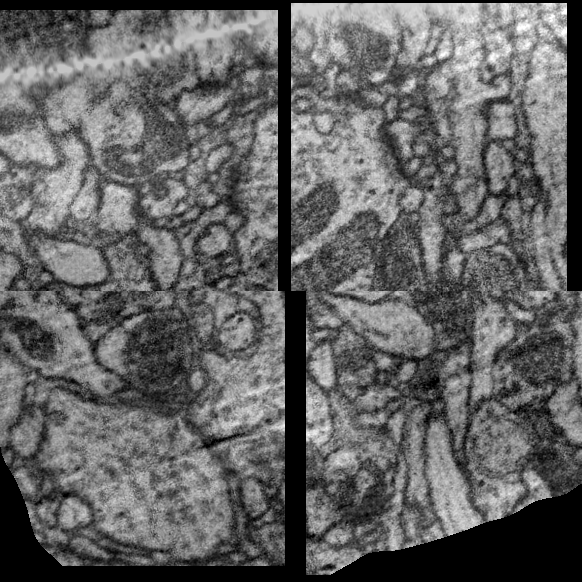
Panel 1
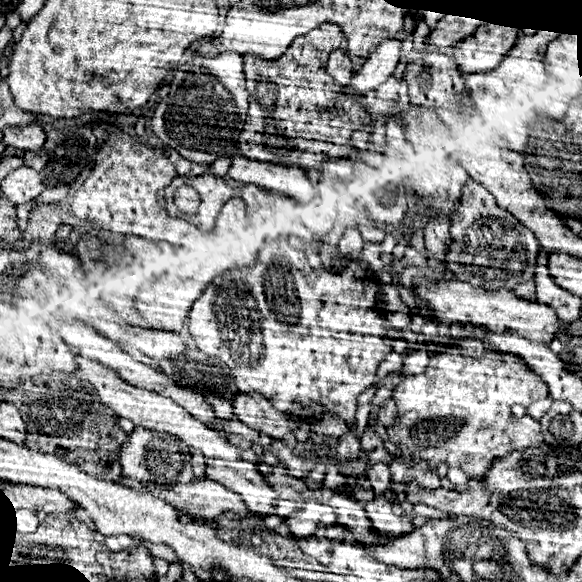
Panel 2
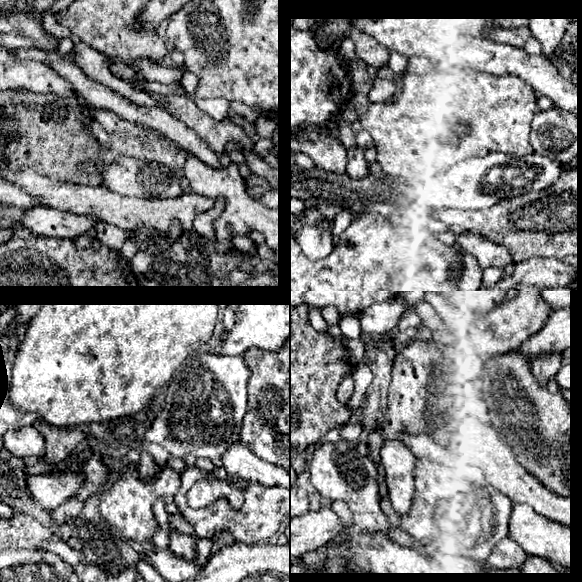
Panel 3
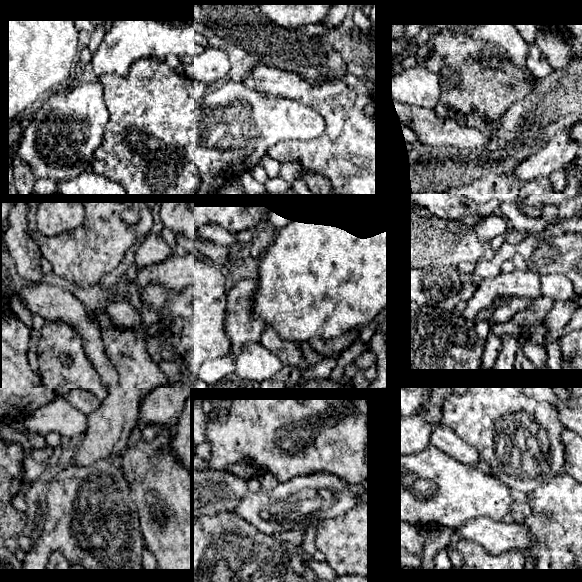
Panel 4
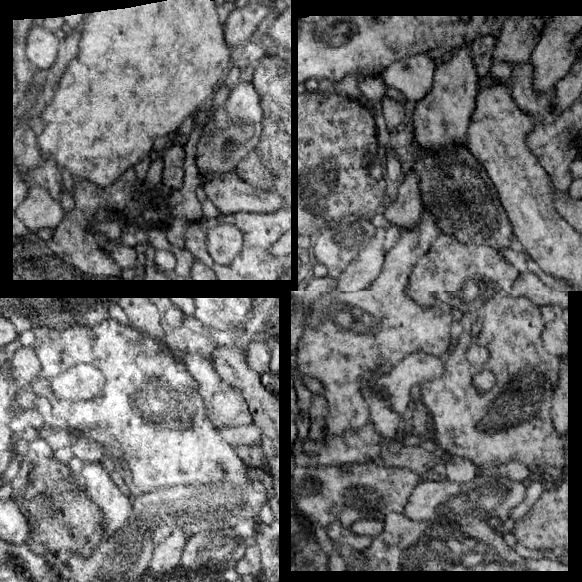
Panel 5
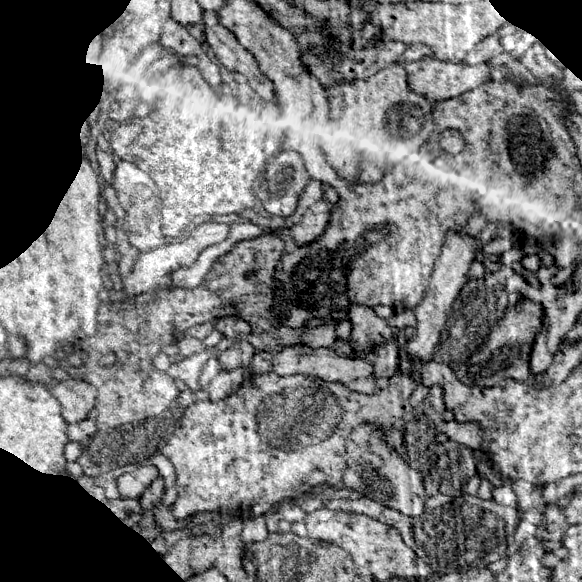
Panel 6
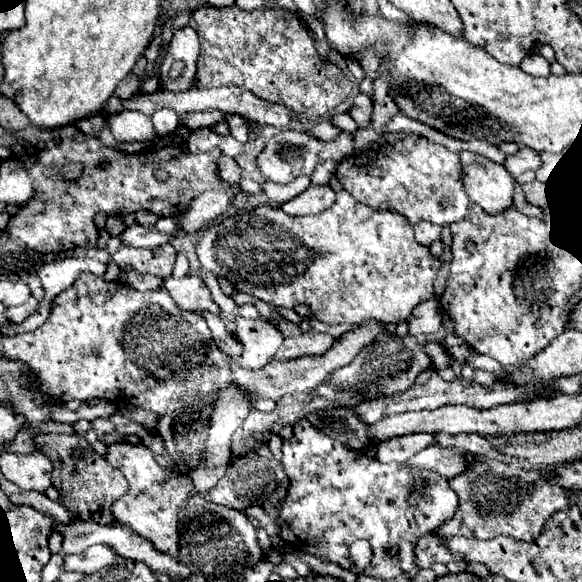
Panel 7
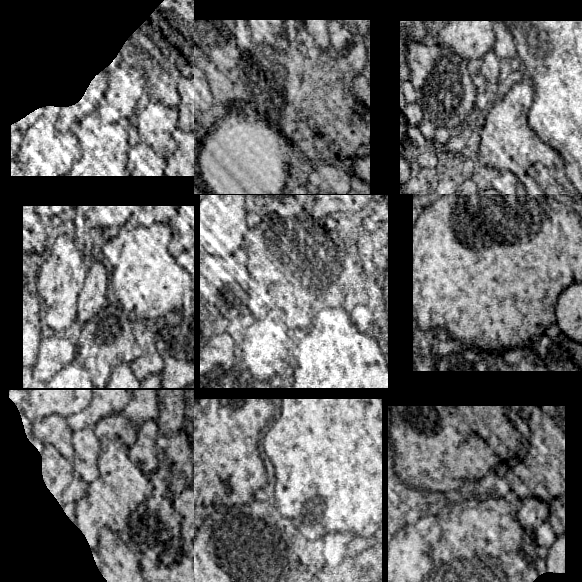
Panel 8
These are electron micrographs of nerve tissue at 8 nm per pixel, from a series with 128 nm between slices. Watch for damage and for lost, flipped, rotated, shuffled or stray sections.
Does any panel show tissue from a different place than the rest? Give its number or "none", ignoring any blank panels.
8

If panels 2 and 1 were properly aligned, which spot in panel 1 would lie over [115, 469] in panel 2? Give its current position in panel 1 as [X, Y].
[553, 298]

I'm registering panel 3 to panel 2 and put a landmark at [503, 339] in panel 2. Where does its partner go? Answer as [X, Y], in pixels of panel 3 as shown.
[483, 47]

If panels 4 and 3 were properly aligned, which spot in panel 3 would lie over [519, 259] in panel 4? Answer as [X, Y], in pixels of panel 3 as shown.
[249, 158]

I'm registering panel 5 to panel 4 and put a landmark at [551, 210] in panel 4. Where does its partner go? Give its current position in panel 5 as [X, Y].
[309, 449]

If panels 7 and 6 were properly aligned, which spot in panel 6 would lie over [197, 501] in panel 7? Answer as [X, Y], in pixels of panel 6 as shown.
[419, 517]

